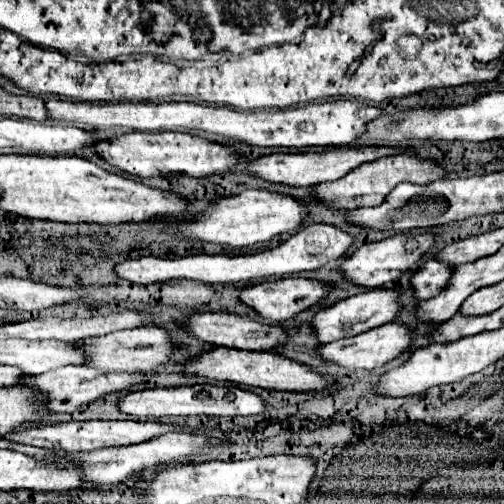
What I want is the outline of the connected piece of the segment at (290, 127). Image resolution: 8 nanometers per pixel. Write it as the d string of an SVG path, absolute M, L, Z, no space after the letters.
M48 98L46 108L50 118L68 120L76 124L86 124L90 128L132 128L140 132L162 132L162 130L180 130L180 132L212 132L222 134L238 144L254 146L286 146L296 150L306 148L334 148L352 144L366 124L382 116L382 108L358 102L358 100L334 100L334 102L314 102L300 108L288 110L258 110L258 112L238 112L226 106L204 106L192 102L70 102L62 98Z

